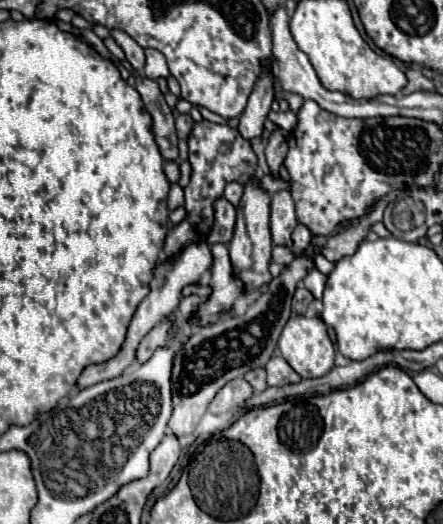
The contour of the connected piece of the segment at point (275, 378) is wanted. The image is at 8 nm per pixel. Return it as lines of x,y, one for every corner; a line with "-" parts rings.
274,354
268,364
266,364
266,372
268,372
268,386
286,386
286,384
298,384
302,378
290,368
290,364
280,356

